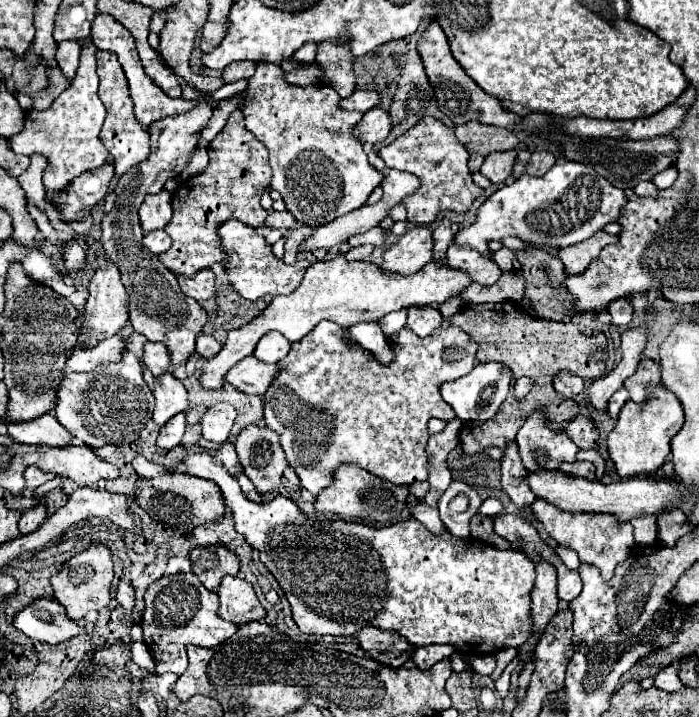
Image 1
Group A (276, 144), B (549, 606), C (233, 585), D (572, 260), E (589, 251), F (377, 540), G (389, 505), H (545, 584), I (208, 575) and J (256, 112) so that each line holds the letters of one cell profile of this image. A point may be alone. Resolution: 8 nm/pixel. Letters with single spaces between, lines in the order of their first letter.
A J
B H
C
D E
F
G
I

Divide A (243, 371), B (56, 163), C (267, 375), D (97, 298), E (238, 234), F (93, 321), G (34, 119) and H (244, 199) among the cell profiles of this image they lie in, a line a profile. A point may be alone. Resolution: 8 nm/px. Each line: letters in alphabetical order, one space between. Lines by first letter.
A C
B G
D F
E
H

